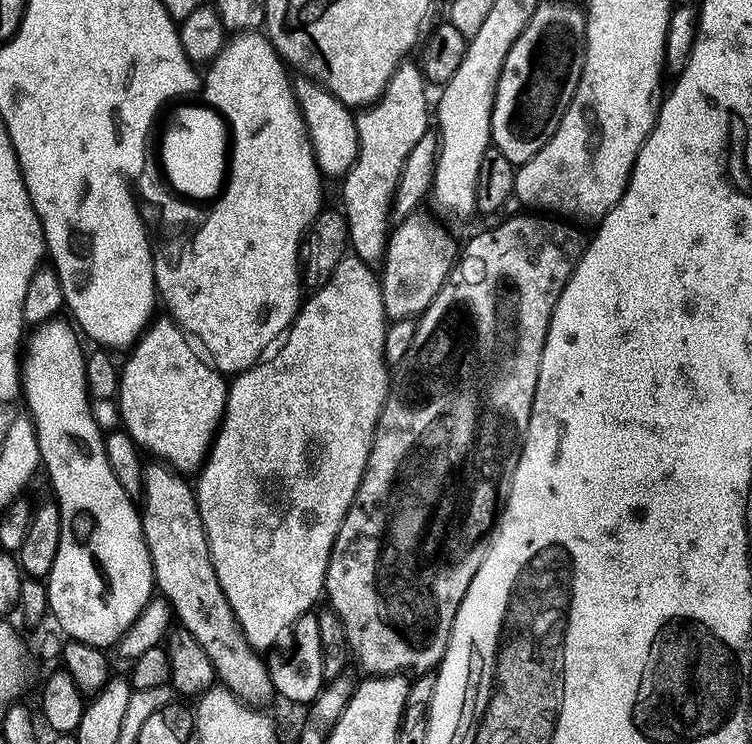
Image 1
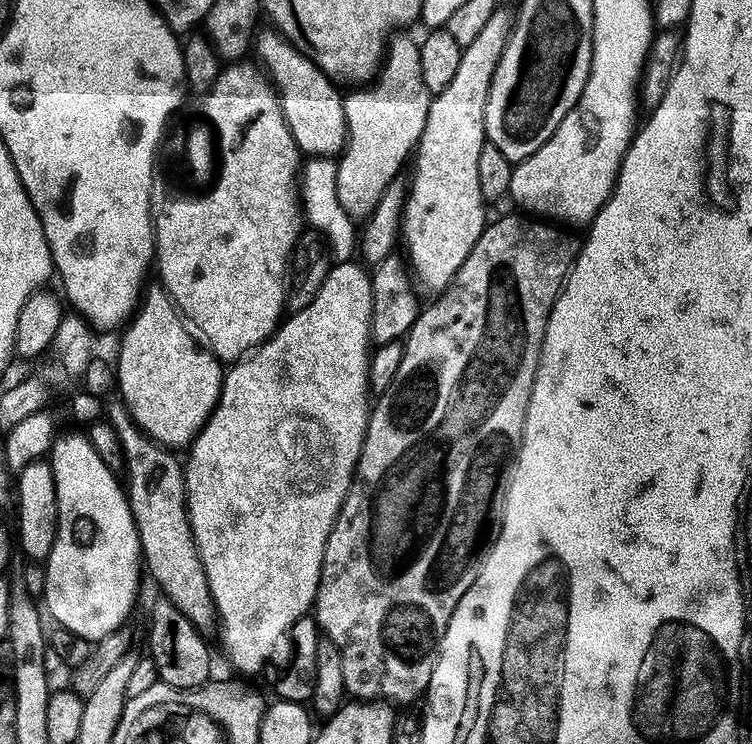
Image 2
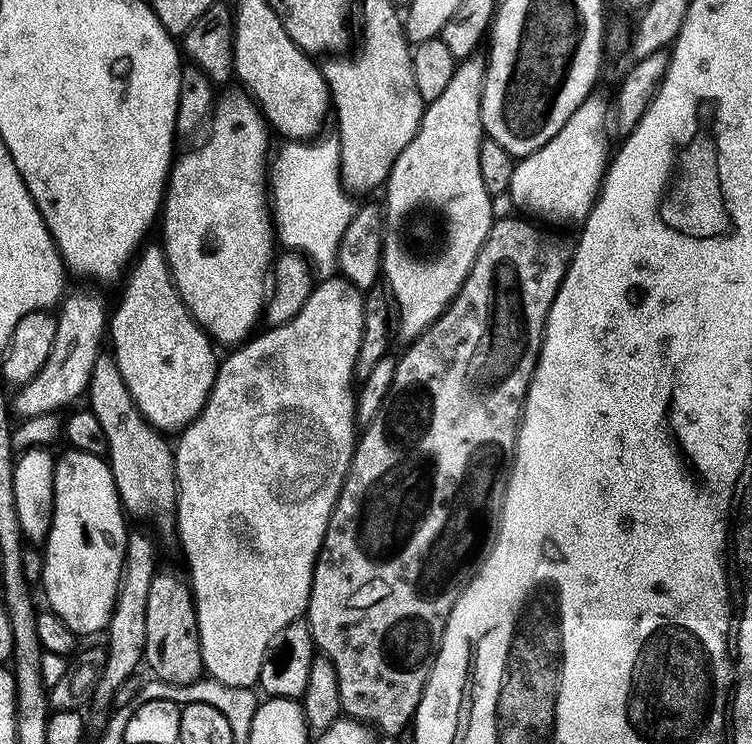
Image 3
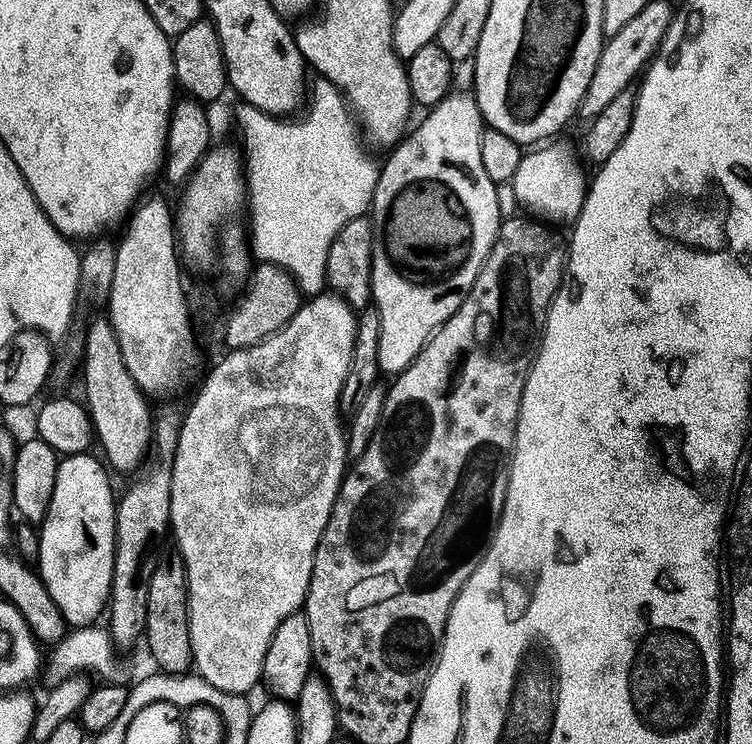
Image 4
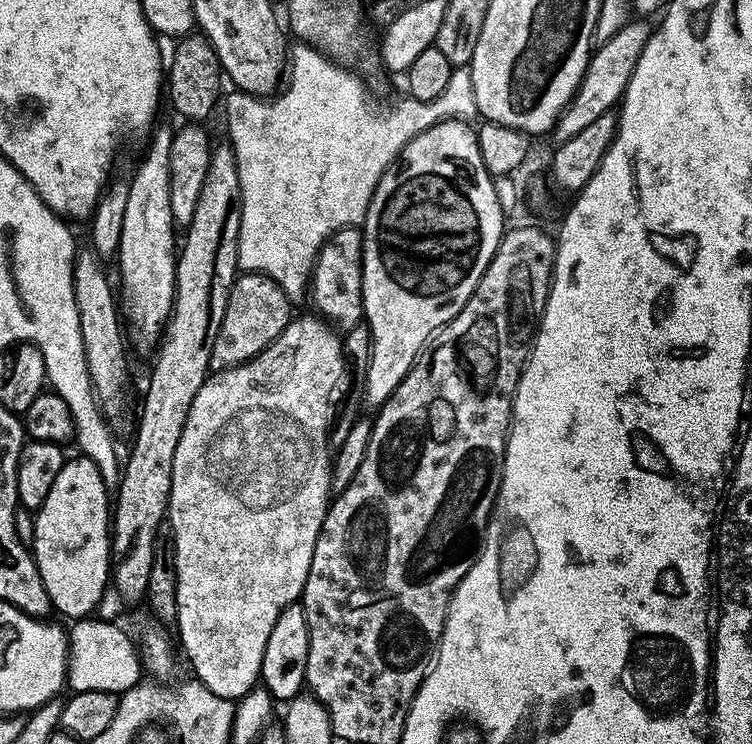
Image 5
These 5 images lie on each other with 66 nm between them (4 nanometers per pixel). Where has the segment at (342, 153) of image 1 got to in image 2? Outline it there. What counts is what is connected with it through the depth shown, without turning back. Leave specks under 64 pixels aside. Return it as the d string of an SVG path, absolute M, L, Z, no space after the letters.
M268 26L265 32L255 33L254 52L255 48L255 59L262 65L280 97L280 109L286 122L292 126L292 137L296 139L301 153L312 158L339 157L344 151L344 143L348 141L348 127L344 96L335 88L337 85L333 77L326 75L313 60L299 52L275 27Z

